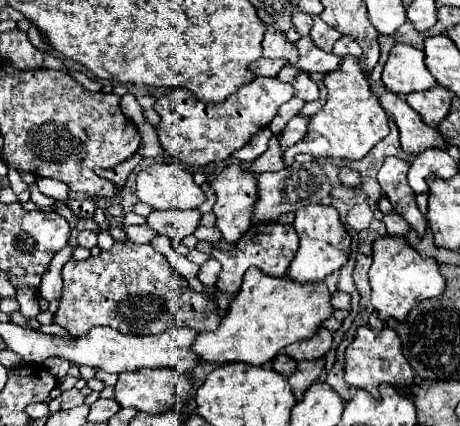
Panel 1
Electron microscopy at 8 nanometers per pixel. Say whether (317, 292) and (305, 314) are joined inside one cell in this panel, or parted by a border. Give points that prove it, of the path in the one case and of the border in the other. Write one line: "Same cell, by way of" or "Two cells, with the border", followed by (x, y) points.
Same cell, by way of (308, 303)

